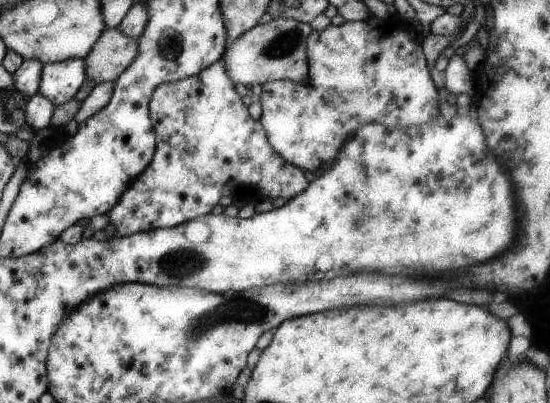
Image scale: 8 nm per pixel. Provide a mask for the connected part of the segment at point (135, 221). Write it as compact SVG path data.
M222 58L196 75L158 85L153 93L149 109L158 141L153 159L129 187L122 193L116 205L106 213L116 227L115 237L169 228L210 214L218 199L225 195L233 200L258 204L265 199L284 197L292 200L305 191L310 183L308 174L298 166L287 162L270 145L265 126L248 115L248 109L240 101L234 89L233 78L227 73Z

